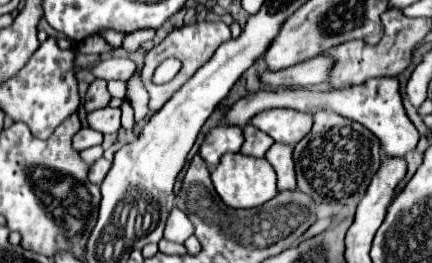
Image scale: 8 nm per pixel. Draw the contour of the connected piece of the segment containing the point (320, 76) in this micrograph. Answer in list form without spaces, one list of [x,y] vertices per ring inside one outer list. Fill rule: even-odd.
[[[316,56],[314,60],[306,60],[302,64],[296,64],[292,68],[286,70],[278,70],[278,72],[268,72],[264,70],[260,74],[260,78],[268,84],[276,84],[276,86],[286,86],[286,88],[302,88],[302,86],[312,86],[312,84],[322,84],[328,82],[330,72],[334,68],[334,58],[332,56]]]

